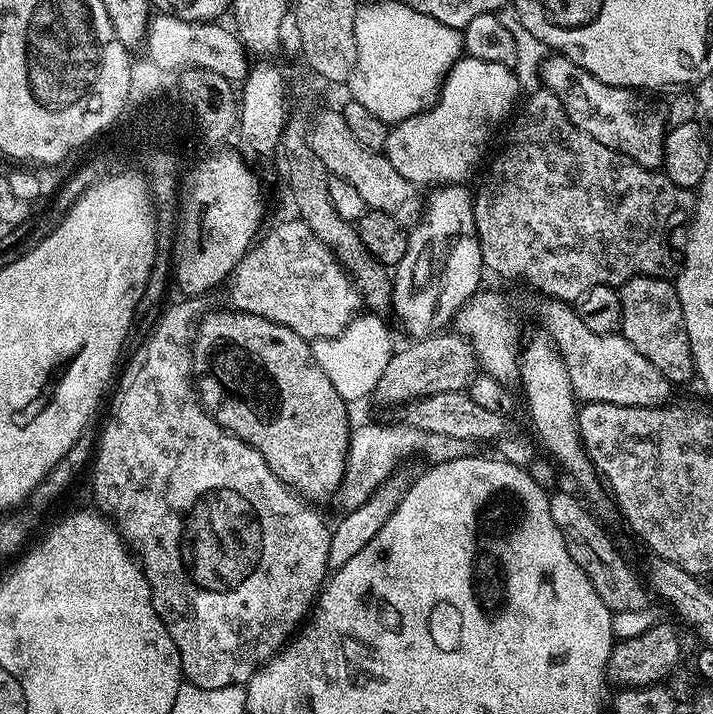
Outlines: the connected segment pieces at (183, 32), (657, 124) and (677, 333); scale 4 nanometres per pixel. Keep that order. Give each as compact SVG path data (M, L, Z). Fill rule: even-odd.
M167 14L153 15L147 28L147 59L157 69L158 67L176 68L175 70L205 68L206 70L217 71L218 74L222 74L230 81L239 81L248 74L249 57L235 31L220 32L218 25L219 23L216 22L183 20Z
M559 54L549 55L540 68L543 87L552 91L554 98L562 102L562 110L590 138L602 142L602 146L610 146L626 158L638 162L638 166L659 169L664 163L664 138L666 120L660 112L647 100L643 91L635 88L619 88L606 82L598 82L594 74L582 70L570 58Z
M635 276L627 280L625 284L619 285L618 291L620 293L620 305L622 306L622 318L620 319L619 335L626 338L626 342L630 342L630 346L634 346L634 350L638 350L638 354L642 354L645 358L650 358L650 362L654 362L654 366L658 366L658 370L662 370L662 374L666 379L672 381L673 385L680 386L694 376L694 369L692 366L692 355L690 354L690 342L688 335L684 329L684 315L682 314L682 302L676 293L676 285L671 279L661 278L659 276Z

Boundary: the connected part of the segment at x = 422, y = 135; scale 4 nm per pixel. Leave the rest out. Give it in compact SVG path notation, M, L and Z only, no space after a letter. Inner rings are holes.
M475 54L465 55L448 71L431 108L389 127L383 151L394 170L411 184L464 184L479 166L496 127L513 115L521 96L513 69L498 62L482 62Z

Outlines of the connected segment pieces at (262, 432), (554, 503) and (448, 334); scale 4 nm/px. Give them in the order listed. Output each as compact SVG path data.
M227 311L212 312L209 316L207 313L197 323L192 341L195 371L209 372L230 395L237 396L248 407L248 420L225 419L225 430L233 432L242 442L254 446L254 450L266 458L266 466L274 470L276 477L303 499L309 502L328 500L331 496L333 499L334 486L343 480L344 462L348 459L349 401L340 397L330 378L326 378L322 366L314 362L309 341L294 334L294 330L278 322L270 322L258 314Z
M553 491L548 501L550 502L550 514L554 518L554 526L558 526L570 558L574 558L574 562L584 571L586 578L590 578L594 590L598 590L598 598L606 602L611 612L615 614L649 607L649 593L641 577L637 573L636 577L628 569L627 562L620 557L620 552L612 545L611 538L604 533L603 528L592 518L591 514L568 492L555 493Z
M445 330L412 342L409 348L393 351L378 386L374 400L380 404L400 404L407 406L414 400L420 400L430 394L443 392L462 392L478 375L476 355L467 340L452 330Z

